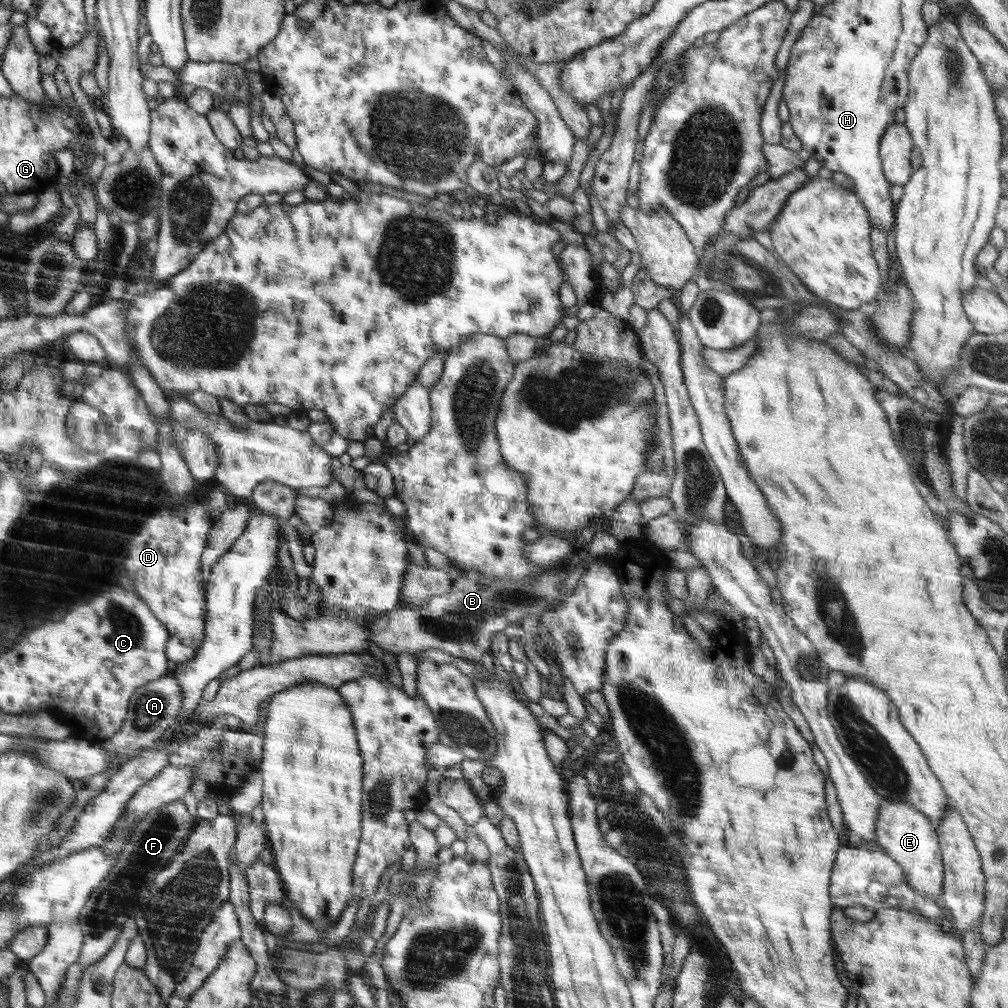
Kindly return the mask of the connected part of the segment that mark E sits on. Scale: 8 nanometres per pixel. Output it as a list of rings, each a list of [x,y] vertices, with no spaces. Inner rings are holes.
[[[880,800],[880,812],[874,824],[877,845],[896,863],[900,864],[906,882],[912,890],[922,898],[932,898],[939,903],[944,882],[944,866],[941,856],[941,846],[935,834],[935,826],[930,820],[914,810],[914,806],[902,800]]]

